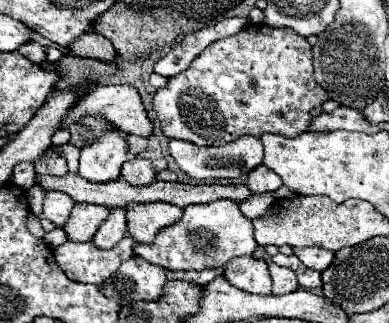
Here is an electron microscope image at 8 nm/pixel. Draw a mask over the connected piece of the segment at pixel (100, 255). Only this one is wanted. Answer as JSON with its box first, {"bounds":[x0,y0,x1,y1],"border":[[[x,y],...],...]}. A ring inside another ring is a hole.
{"bounds":[54,237,136,285],"border":[[[124,237],[120,243],[116,243],[108,251],[98,249],[92,241],[88,243],[66,241],[64,245],[54,249],[54,257],[68,279],[102,285],[108,279],[108,275],[118,271],[122,261],[134,255],[132,253],[134,245],[136,241],[132,237]]]}

